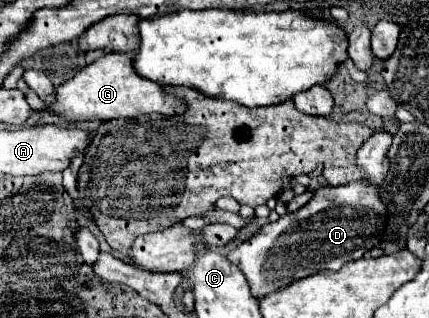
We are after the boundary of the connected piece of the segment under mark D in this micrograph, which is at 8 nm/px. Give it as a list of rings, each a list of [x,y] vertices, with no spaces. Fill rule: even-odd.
[[[364,179],[338,187],[328,185],[318,189],[302,209],[286,213],[276,223],[268,223],[252,239],[232,249],[228,261],[240,267],[252,295],[262,299],[264,295],[318,271],[340,271],[344,263],[356,261],[374,249],[380,243],[384,229],[386,207],[376,187],[364,183]]]

